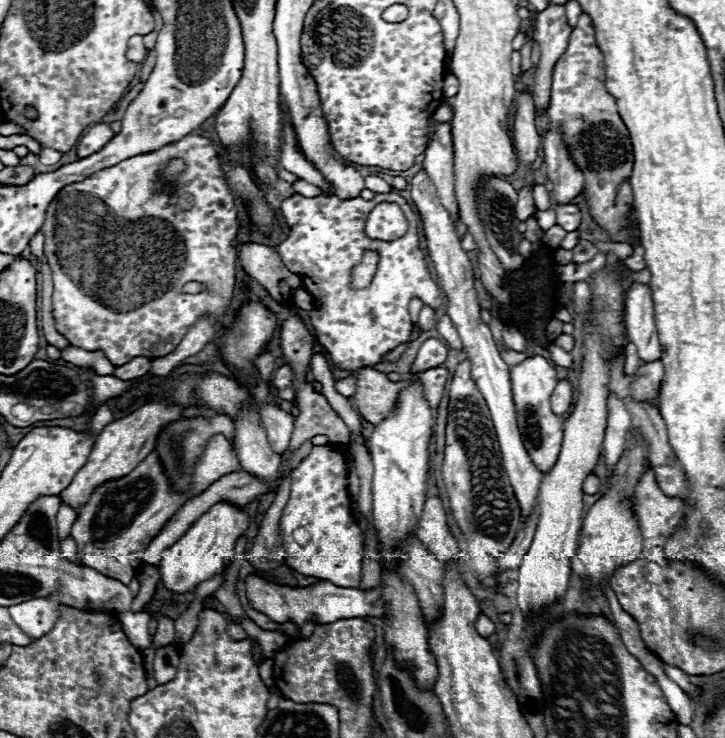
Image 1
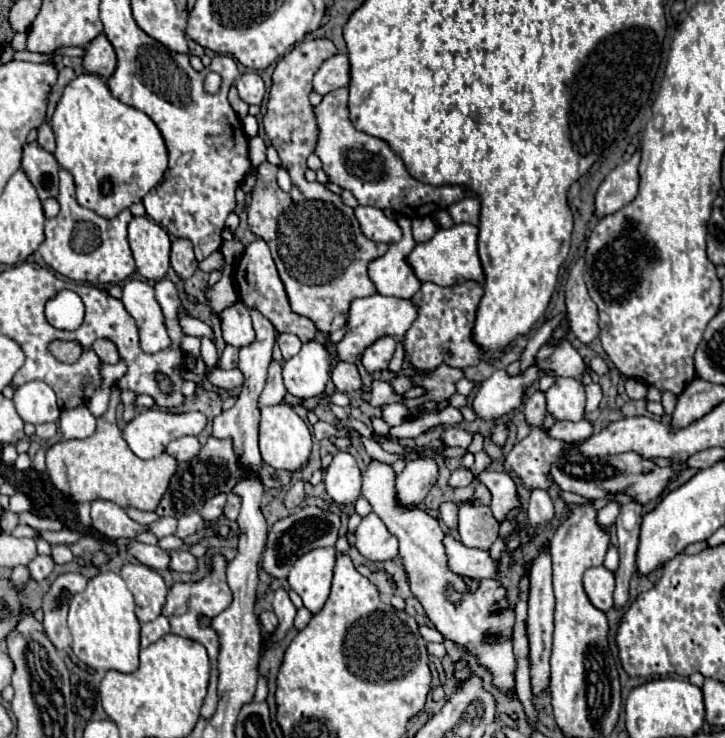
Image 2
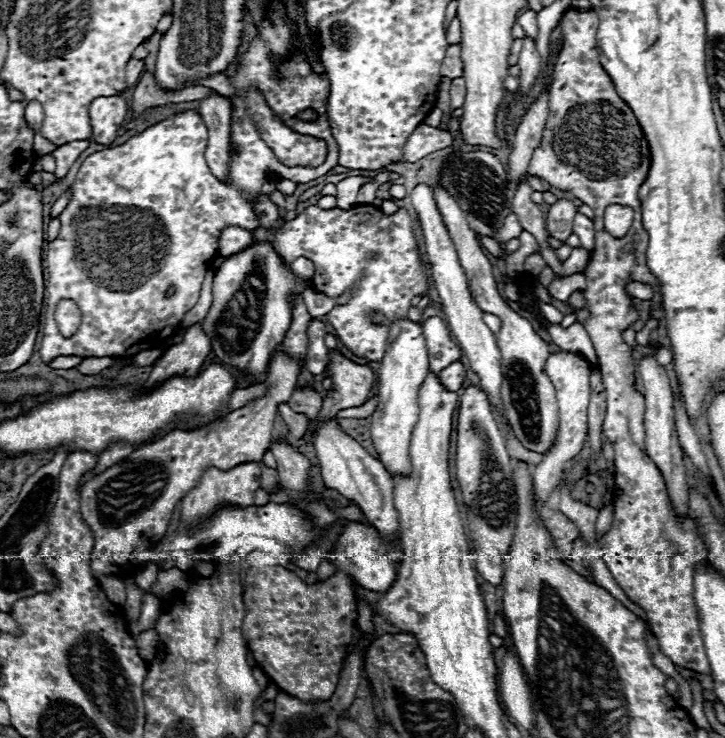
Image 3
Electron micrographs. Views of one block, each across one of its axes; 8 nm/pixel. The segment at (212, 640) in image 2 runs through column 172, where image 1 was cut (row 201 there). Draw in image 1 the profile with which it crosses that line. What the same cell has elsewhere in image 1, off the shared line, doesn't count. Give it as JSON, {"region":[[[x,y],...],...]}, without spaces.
{"region":[[[582,14],[570,34],[564,56],[554,66],[548,116],[562,130],[574,164],[584,172],[588,214],[610,234],[614,242],[634,244],[640,242],[640,232],[628,228],[632,190],[630,186],[622,186],[630,178],[634,152],[630,132],[618,114],[616,100],[604,88],[604,56],[594,44],[594,24],[590,16]]]}

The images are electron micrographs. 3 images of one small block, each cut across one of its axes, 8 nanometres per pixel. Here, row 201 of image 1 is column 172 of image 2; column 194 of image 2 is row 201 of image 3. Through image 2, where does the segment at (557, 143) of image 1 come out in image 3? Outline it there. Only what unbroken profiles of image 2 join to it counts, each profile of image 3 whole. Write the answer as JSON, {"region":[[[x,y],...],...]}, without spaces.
{"region":[[[558,200],[546,212],[546,230],[552,238],[566,242],[572,234],[572,220],[576,214],[576,206],[570,200]]]}

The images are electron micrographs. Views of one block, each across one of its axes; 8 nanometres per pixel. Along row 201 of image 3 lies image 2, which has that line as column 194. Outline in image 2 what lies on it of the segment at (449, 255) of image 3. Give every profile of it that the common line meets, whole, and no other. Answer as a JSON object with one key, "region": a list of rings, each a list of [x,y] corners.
{"region":[[[150,408],[150,410],[142,410],[140,414],[136,414],[124,428],[124,440],[128,442],[130,450],[138,456],[138,458],[156,458],[164,452],[164,448],[168,446],[170,440],[180,438],[180,436],[188,436],[194,434],[198,436],[202,432],[202,428],[206,426],[206,416],[202,412],[184,412],[184,414],[174,414],[168,410],[160,410],[160,408]]]}

